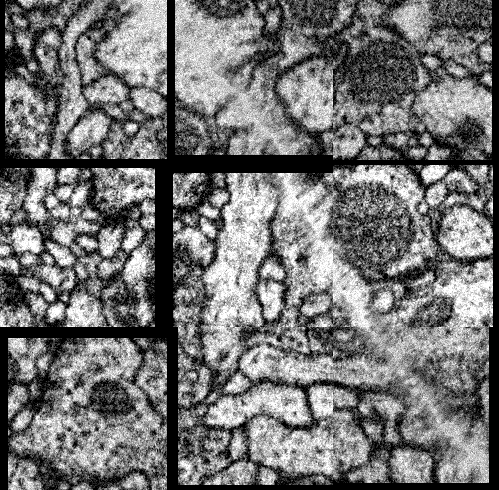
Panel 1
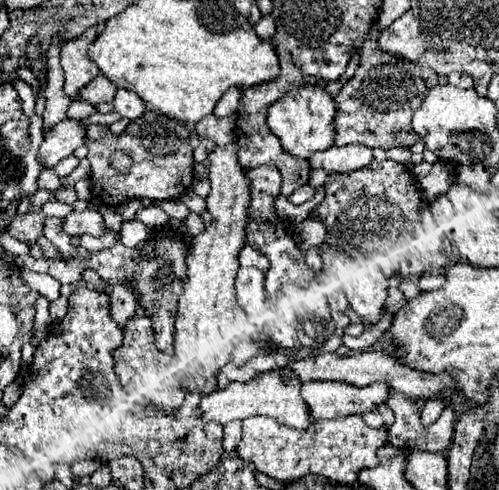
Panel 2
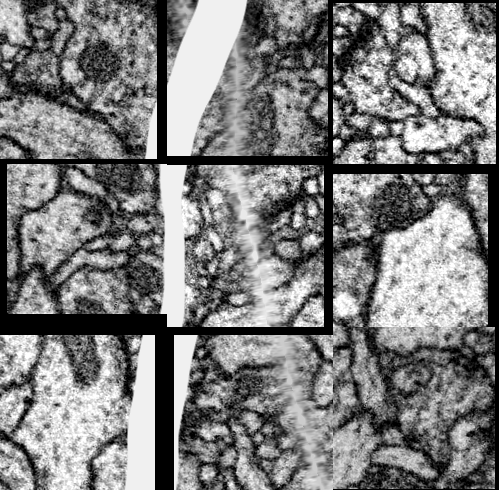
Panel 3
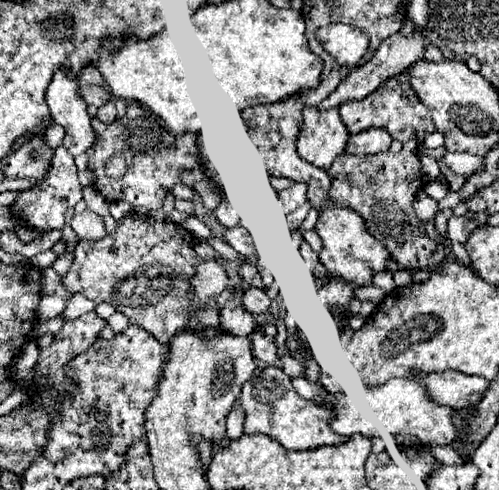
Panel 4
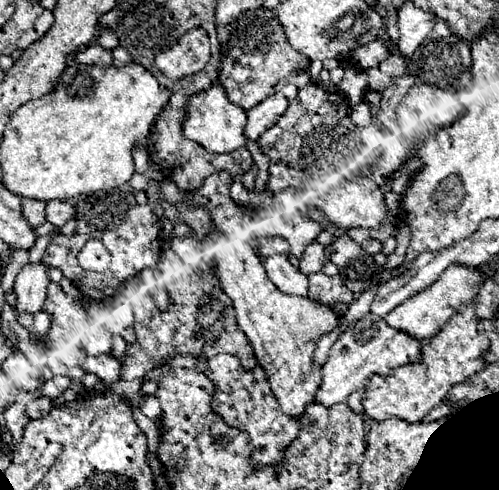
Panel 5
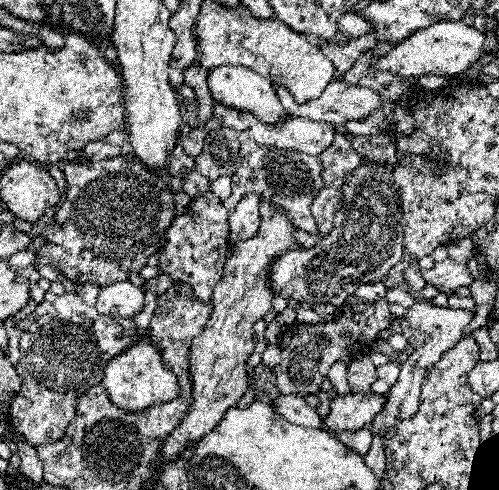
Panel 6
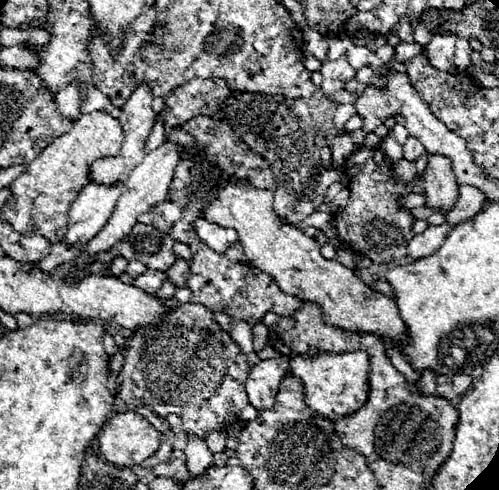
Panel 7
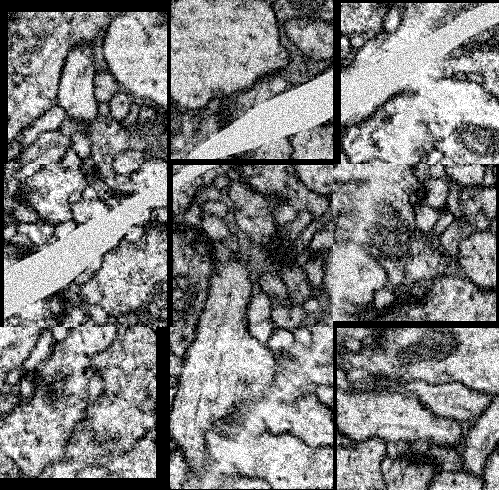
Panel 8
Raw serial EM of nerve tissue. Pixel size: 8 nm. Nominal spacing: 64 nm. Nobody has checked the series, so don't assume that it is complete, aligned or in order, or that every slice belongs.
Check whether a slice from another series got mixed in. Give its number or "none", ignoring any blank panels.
none

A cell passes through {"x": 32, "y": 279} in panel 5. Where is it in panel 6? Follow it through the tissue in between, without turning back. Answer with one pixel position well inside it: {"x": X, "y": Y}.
{"x": 353, "y": 411}

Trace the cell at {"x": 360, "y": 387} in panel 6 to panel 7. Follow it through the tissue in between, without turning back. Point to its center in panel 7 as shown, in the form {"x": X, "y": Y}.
{"x": 404, "y": 170}

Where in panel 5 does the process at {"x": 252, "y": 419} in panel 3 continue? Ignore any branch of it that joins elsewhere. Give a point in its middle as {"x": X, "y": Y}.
{"x": 360, "y": 114}

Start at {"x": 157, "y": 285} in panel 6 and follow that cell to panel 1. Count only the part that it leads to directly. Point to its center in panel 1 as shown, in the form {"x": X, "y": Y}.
{"x": 315, "y": 193}

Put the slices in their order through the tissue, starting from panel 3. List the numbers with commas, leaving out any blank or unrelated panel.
3, 4, 8, 5, 2, 1, 7, 6

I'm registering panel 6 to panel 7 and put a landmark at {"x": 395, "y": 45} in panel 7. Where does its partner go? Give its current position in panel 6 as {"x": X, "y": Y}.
{"x": 484, "y": 326}

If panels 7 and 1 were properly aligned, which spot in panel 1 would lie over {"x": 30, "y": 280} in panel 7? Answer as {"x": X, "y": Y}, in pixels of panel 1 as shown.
{"x": 399, "y": 404}

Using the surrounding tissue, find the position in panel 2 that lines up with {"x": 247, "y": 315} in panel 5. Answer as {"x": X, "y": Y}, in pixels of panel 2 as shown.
{"x": 191, "y": 300}

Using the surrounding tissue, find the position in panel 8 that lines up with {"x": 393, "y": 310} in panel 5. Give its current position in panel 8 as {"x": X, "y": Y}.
{"x": 327, "y": 390}

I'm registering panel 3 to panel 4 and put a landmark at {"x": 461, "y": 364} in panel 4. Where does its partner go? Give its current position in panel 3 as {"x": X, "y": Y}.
{"x": 36, "y": 406}

